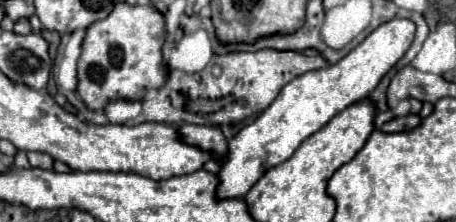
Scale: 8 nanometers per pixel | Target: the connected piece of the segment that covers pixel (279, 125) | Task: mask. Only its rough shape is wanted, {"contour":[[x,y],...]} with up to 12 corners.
{"contour":[[389,20],[337,64],[291,80],[229,140],[219,200],[243,198],[413,42]]}

